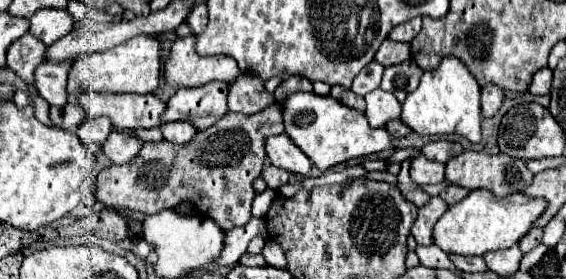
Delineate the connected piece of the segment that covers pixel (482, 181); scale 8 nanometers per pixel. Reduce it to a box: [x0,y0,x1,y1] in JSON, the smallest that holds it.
[447,151,533,197]

